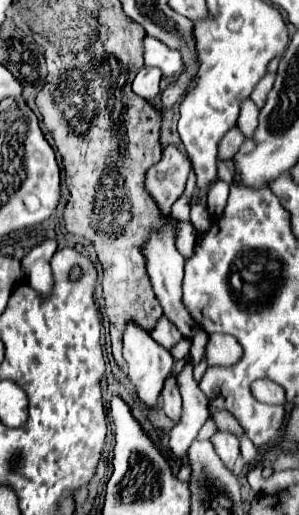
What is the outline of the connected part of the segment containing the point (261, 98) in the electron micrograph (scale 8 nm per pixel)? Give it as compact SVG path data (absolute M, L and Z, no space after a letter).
M268 73L265 78L262 78L255 89L250 95L250 98L254 101L256 106L261 109L265 105L265 100L267 98L267 94L273 88L273 80L276 79L276 73Z

